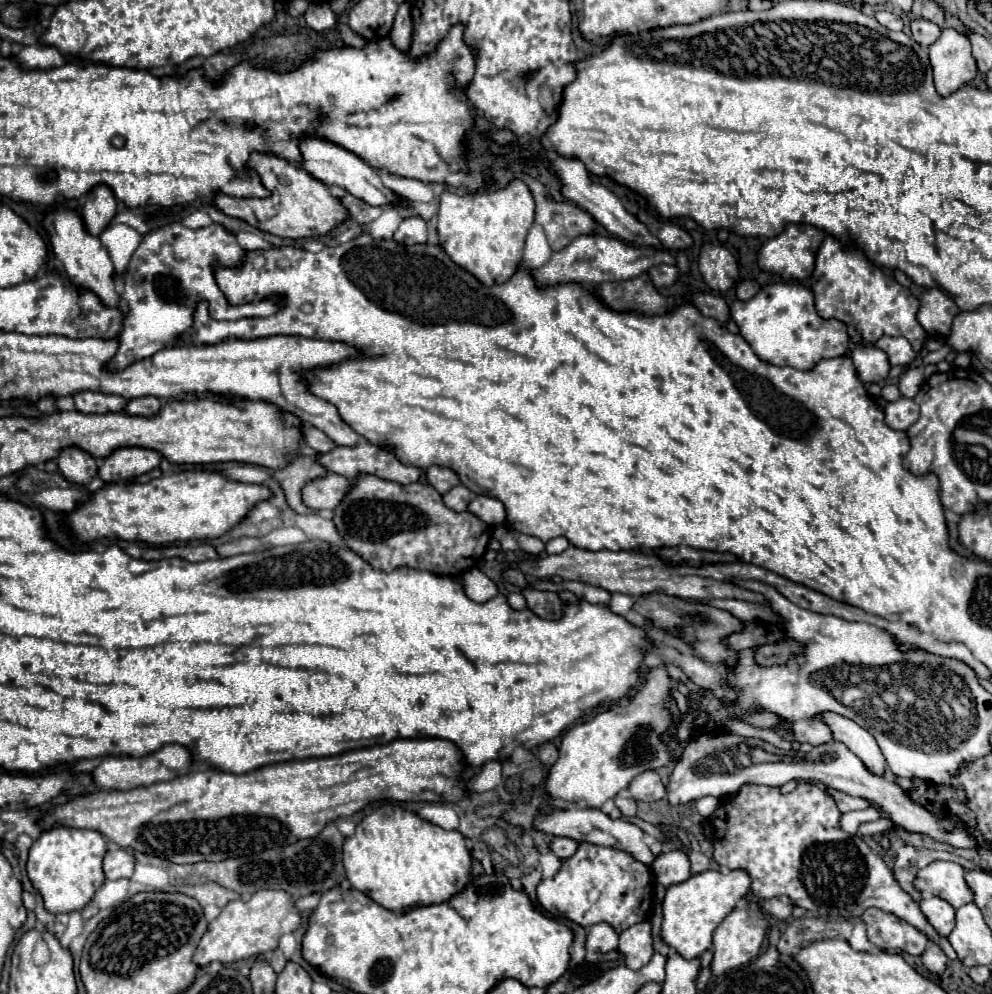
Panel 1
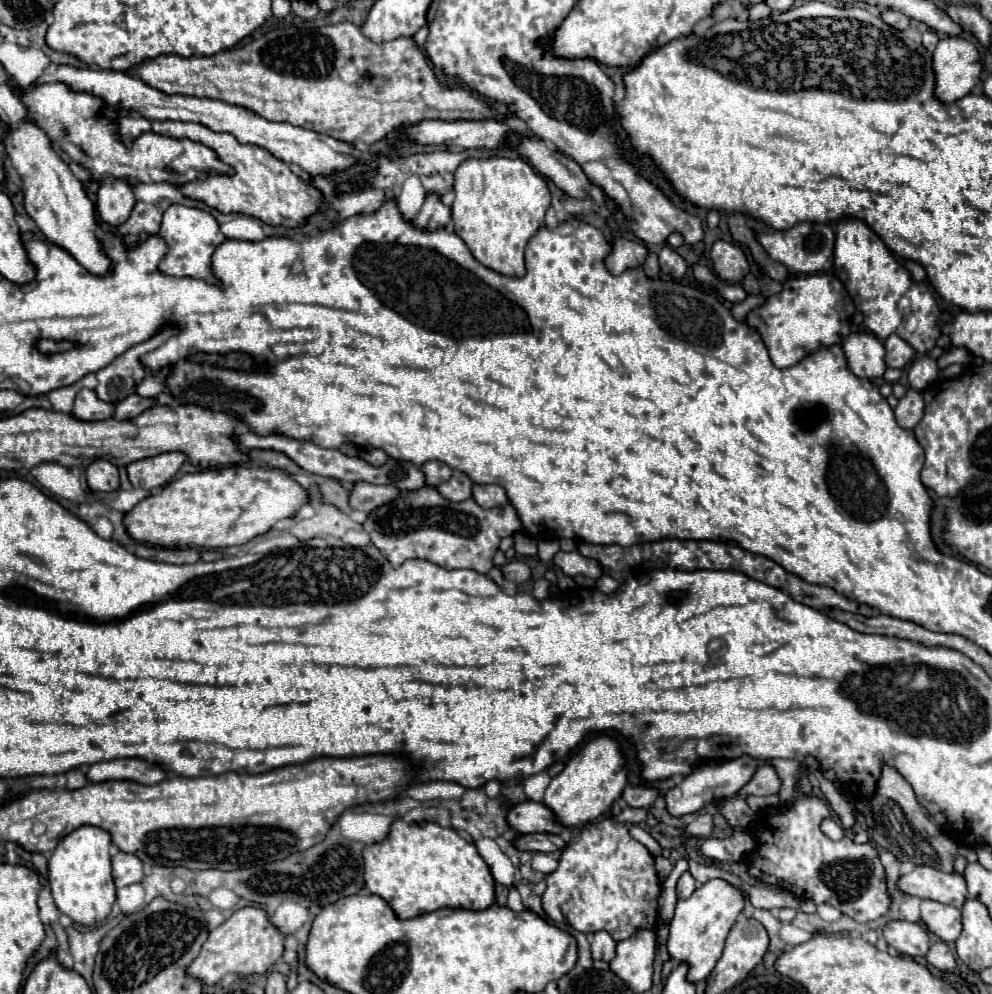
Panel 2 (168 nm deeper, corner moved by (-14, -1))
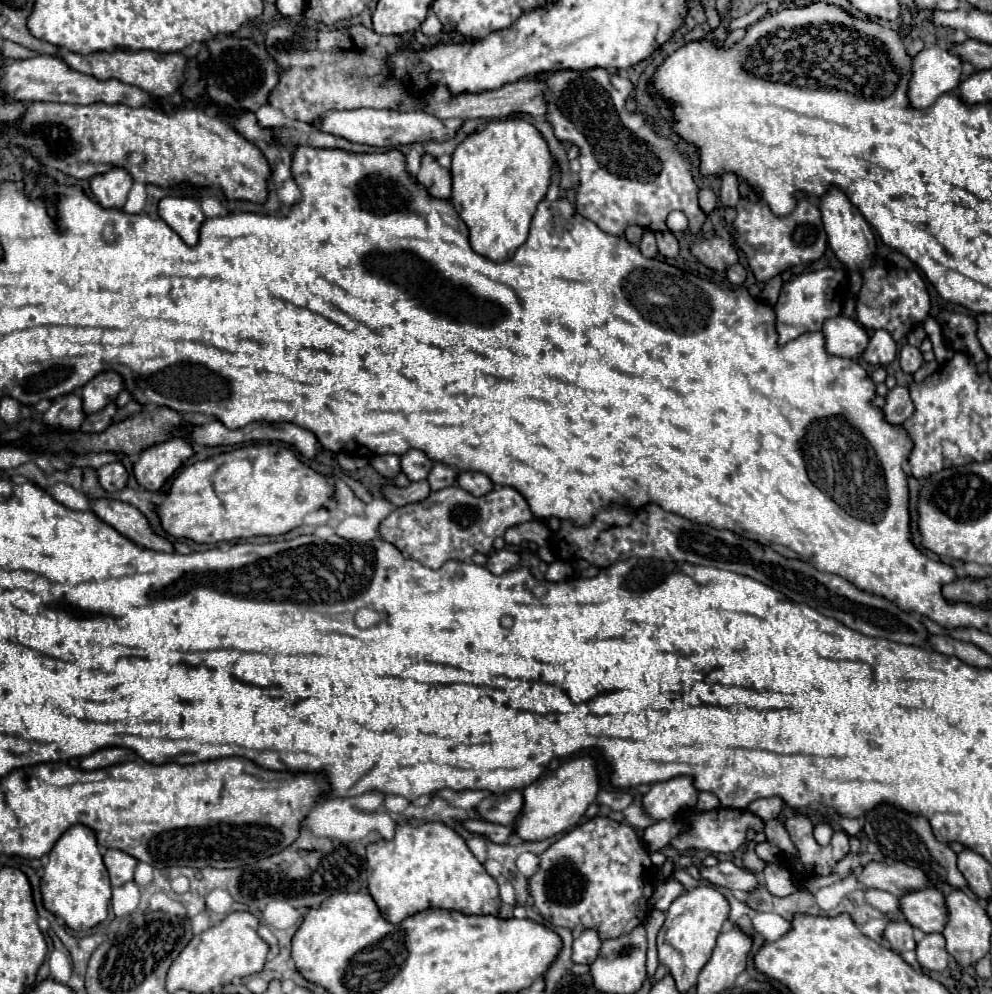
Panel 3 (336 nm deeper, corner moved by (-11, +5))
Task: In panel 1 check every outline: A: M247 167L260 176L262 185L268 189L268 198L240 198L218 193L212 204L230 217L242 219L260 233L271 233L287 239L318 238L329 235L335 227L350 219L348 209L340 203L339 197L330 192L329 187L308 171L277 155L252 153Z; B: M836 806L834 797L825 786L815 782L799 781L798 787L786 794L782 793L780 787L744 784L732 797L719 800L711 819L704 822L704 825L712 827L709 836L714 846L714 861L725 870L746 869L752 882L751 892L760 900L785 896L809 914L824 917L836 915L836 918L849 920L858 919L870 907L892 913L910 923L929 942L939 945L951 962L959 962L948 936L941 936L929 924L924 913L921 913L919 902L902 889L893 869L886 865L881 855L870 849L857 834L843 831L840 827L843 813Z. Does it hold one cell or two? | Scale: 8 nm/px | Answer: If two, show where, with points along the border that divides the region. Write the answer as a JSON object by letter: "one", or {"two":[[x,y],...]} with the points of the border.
{"A":"one","B":"one"}

